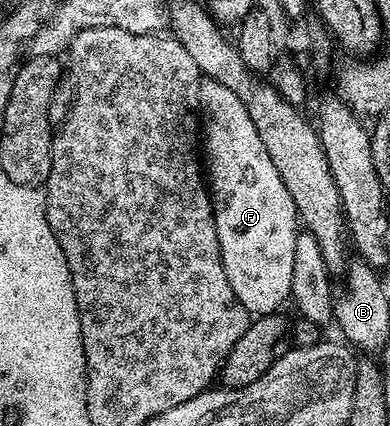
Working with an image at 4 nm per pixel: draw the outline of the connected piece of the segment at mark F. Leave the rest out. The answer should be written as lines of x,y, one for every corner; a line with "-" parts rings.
201,79
200,111
202,156
206,161
206,180
210,185
222,266
244,309
250,314
265,316
268,312
283,309
284,302
287,303
292,293
294,242
298,231
294,198
290,198
286,182
282,182
274,162
270,162
270,154
266,154
266,146
262,146
262,138
258,138
258,130
254,130
254,122
250,122
250,114
246,114
246,106
242,106
242,98
238,98
234,90
228,90
222,82

